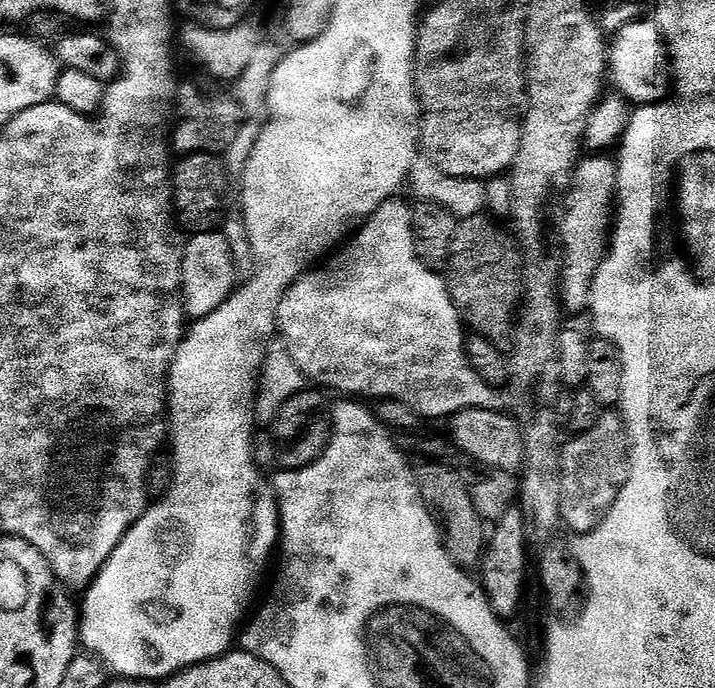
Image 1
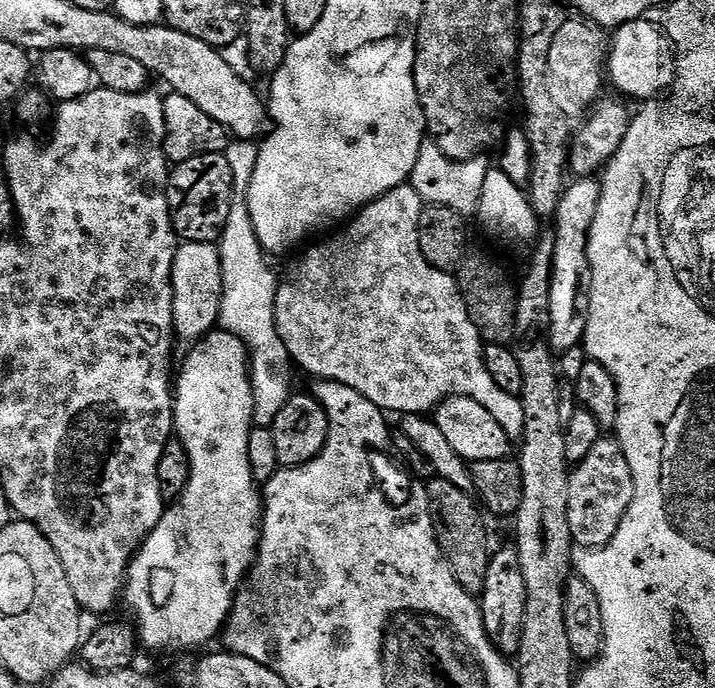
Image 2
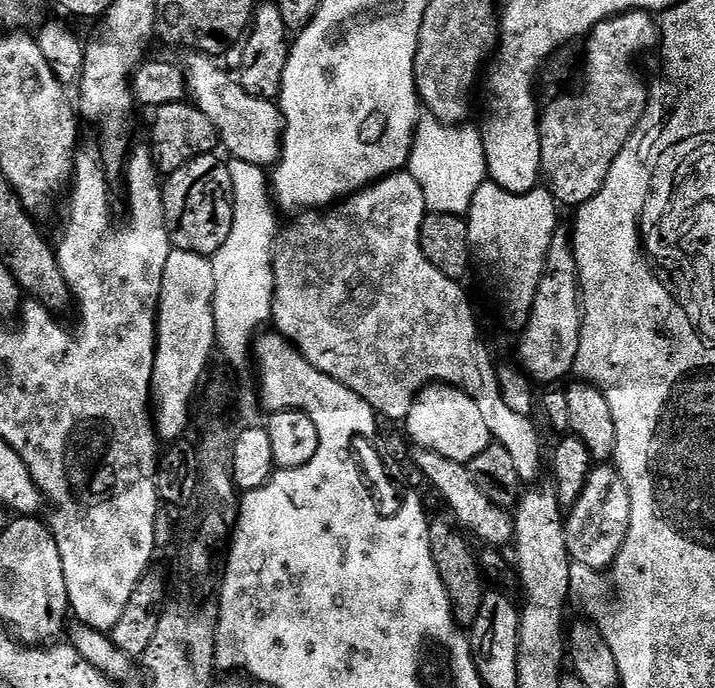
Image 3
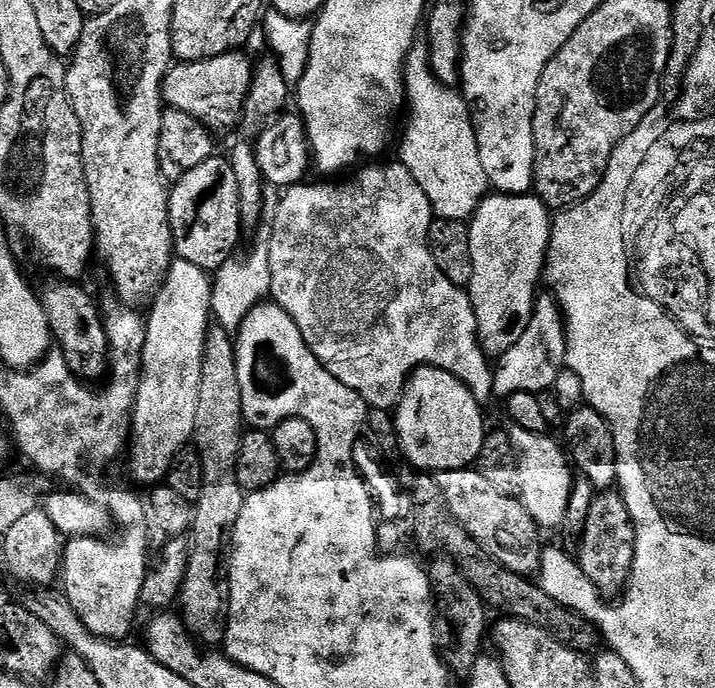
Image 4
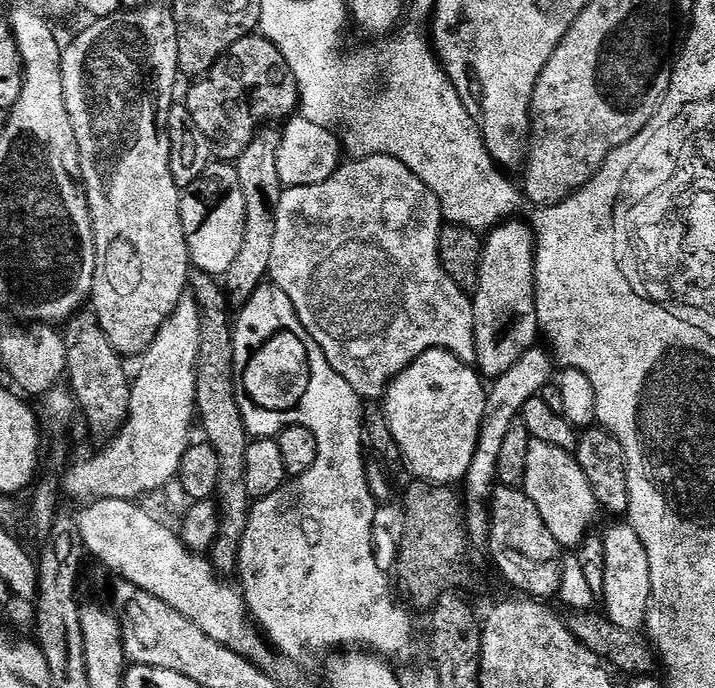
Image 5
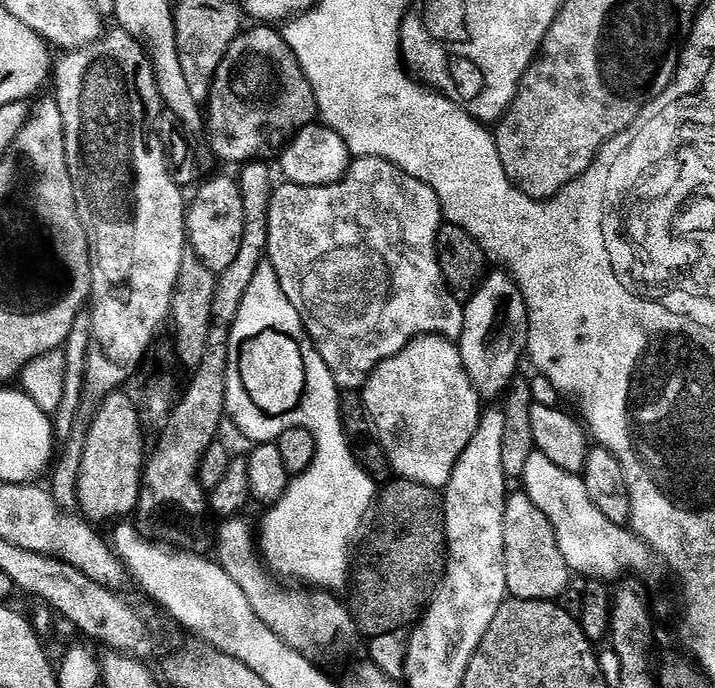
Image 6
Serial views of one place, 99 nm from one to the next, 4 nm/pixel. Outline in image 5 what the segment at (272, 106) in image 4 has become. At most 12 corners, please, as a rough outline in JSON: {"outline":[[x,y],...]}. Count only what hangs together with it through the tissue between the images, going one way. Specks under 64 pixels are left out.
{"outline":[[261,128],[234,162],[246,226],[222,278],[236,310],[269,279],[282,191],[280,132]]}

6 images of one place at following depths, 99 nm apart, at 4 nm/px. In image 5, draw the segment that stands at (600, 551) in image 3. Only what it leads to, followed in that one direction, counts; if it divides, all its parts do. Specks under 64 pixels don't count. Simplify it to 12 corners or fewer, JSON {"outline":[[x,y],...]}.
{"outline":[[631,523],[602,532],[603,615],[630,633],[652,599],[650,562]]}

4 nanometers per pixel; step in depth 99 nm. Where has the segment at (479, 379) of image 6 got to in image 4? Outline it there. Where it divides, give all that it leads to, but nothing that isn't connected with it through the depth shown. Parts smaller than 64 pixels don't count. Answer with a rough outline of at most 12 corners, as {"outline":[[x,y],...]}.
{"outline":[[489,194],[468,224],[480,346],[530,326],[553,219],[535,194]]}

